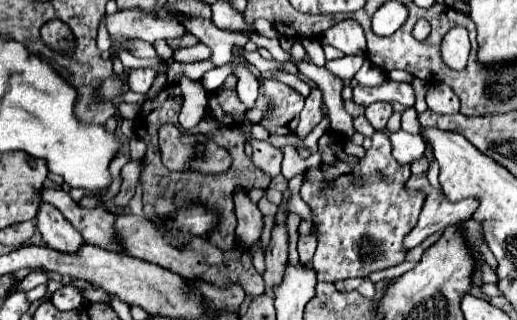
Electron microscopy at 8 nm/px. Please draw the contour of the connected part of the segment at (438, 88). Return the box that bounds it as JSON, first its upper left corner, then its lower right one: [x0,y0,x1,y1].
[426,84,460,114]

